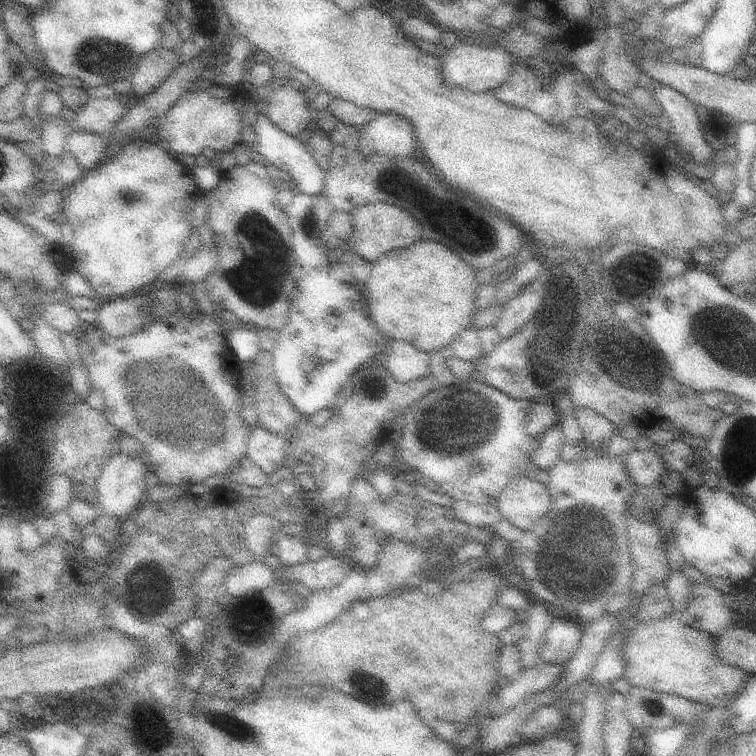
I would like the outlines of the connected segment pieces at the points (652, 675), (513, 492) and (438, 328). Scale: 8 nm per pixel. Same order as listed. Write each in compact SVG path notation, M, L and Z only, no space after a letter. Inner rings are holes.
M669 614L659 620L637 622L637 628L633 628L623 646L623 660L623 678L629 682L631 688L675 694L699 704L699 708L703 704L711 708L731 706L749 680L749 672L733 668L719 658L715 650L715 640L707 632L683 624L681 616L677 614Z
M527 474L509 480L495 506L499 508L503 520L517 526L521 532L529 532L553 508L553 500L547 486Z
M421 240L409 248L387 252L373 264L371 276L365 286L369 290L369 294L365 296L369 304L369 316L377 332L381 332L389 342L405 340L411 342L415 348L431 354L449 346L463 330L475 328L475 314L479 312L475 300L481 286L477 282L477 270L473 266L467 266L461 256L457 256L443 244Z

